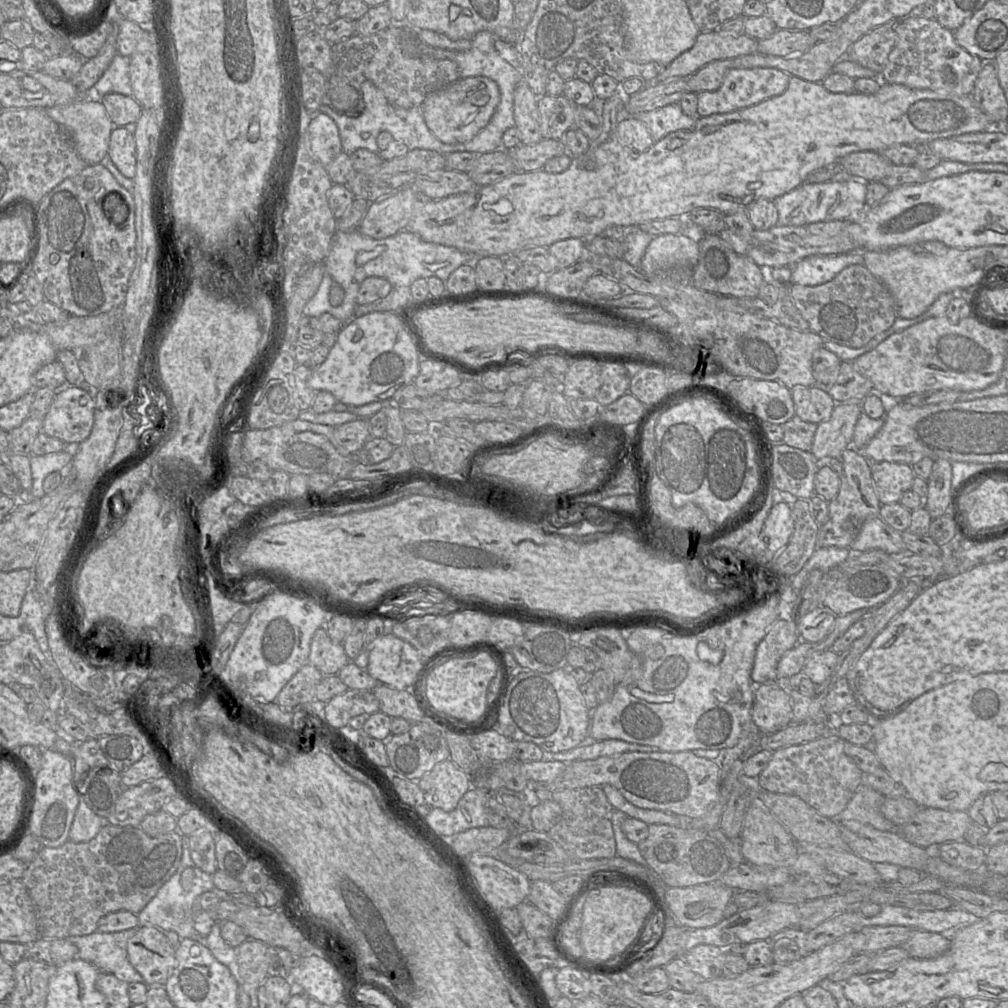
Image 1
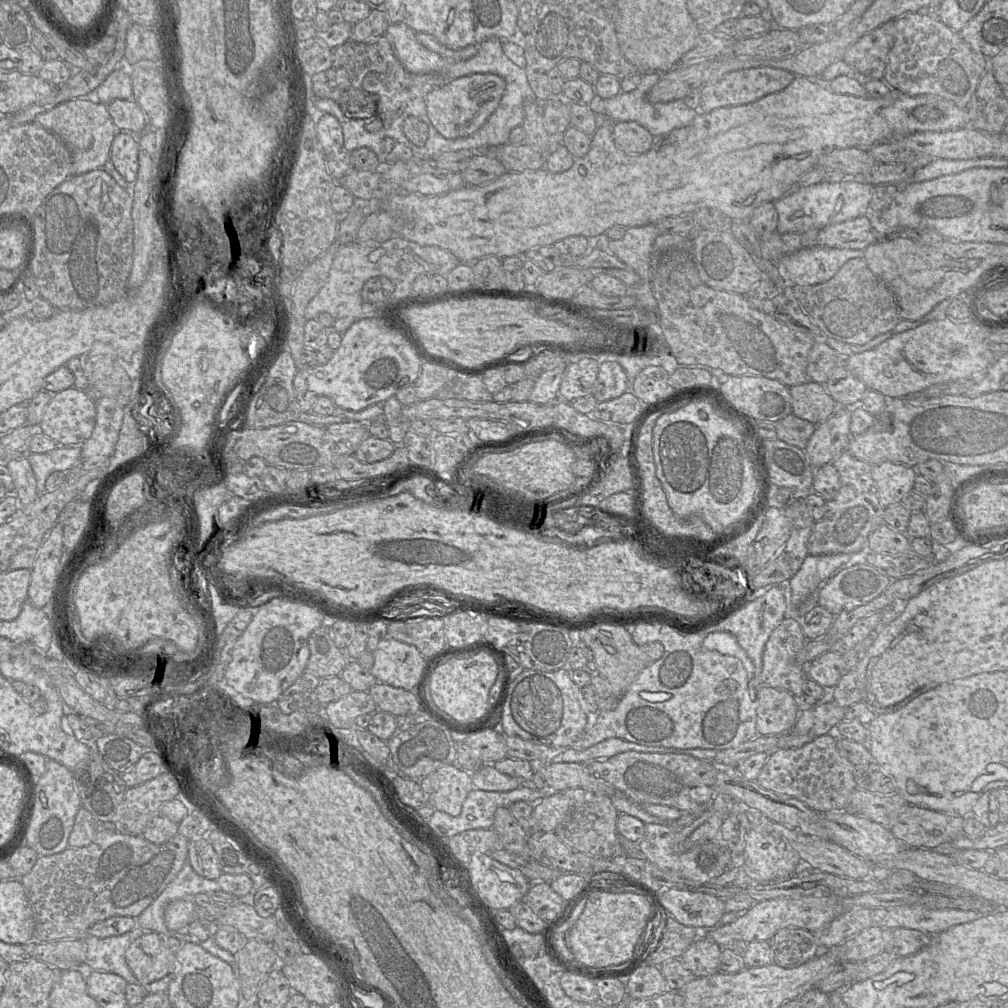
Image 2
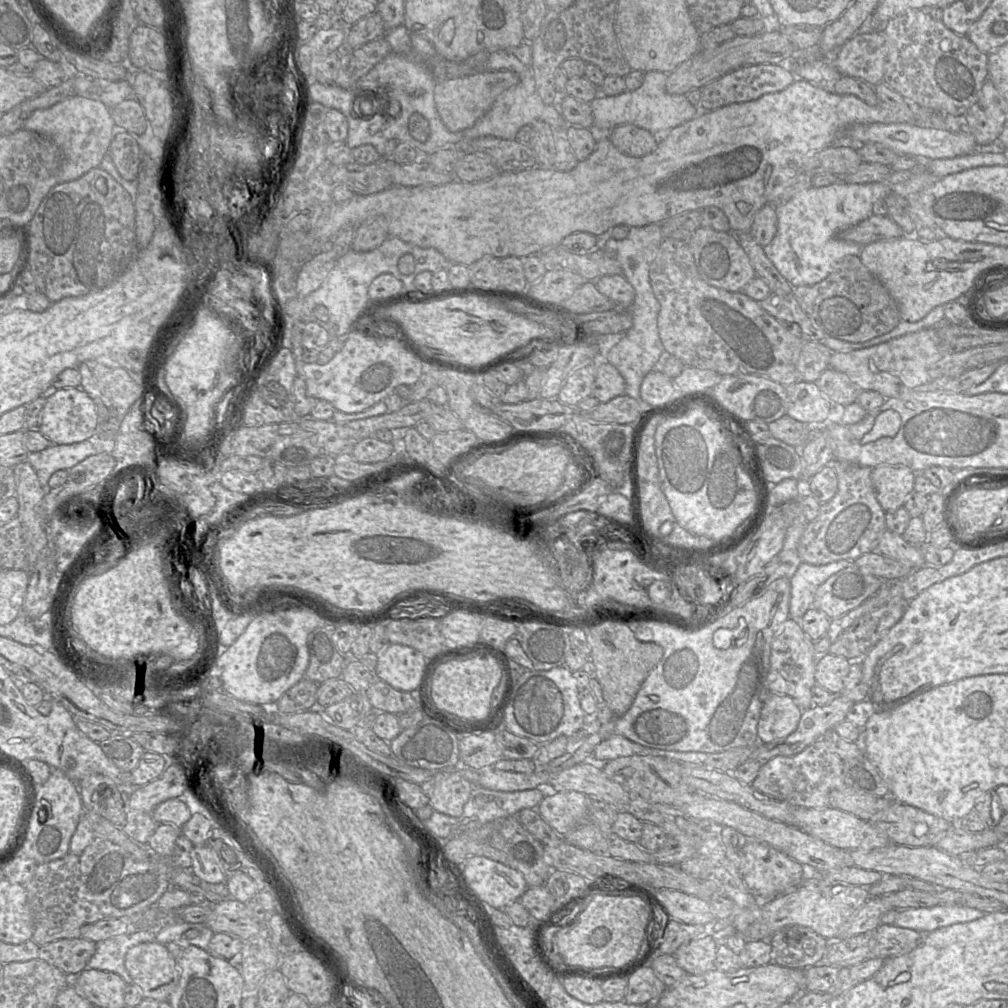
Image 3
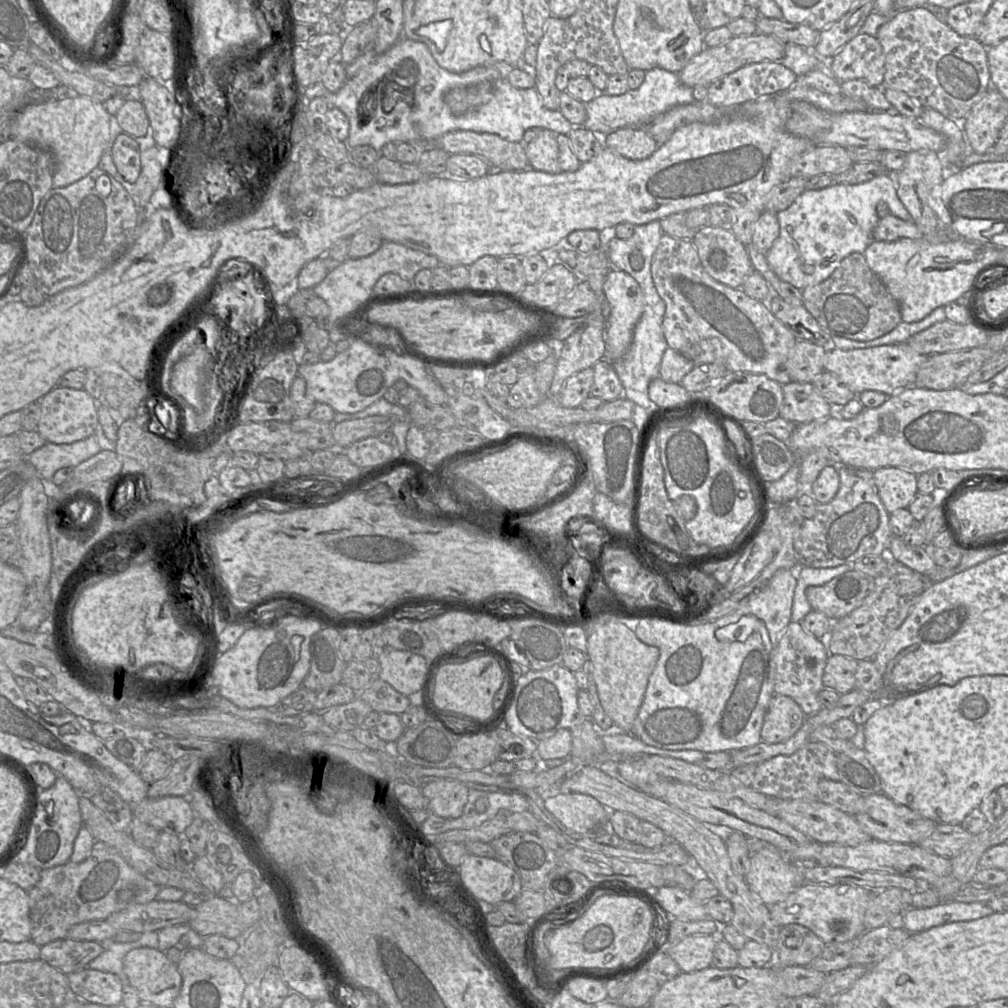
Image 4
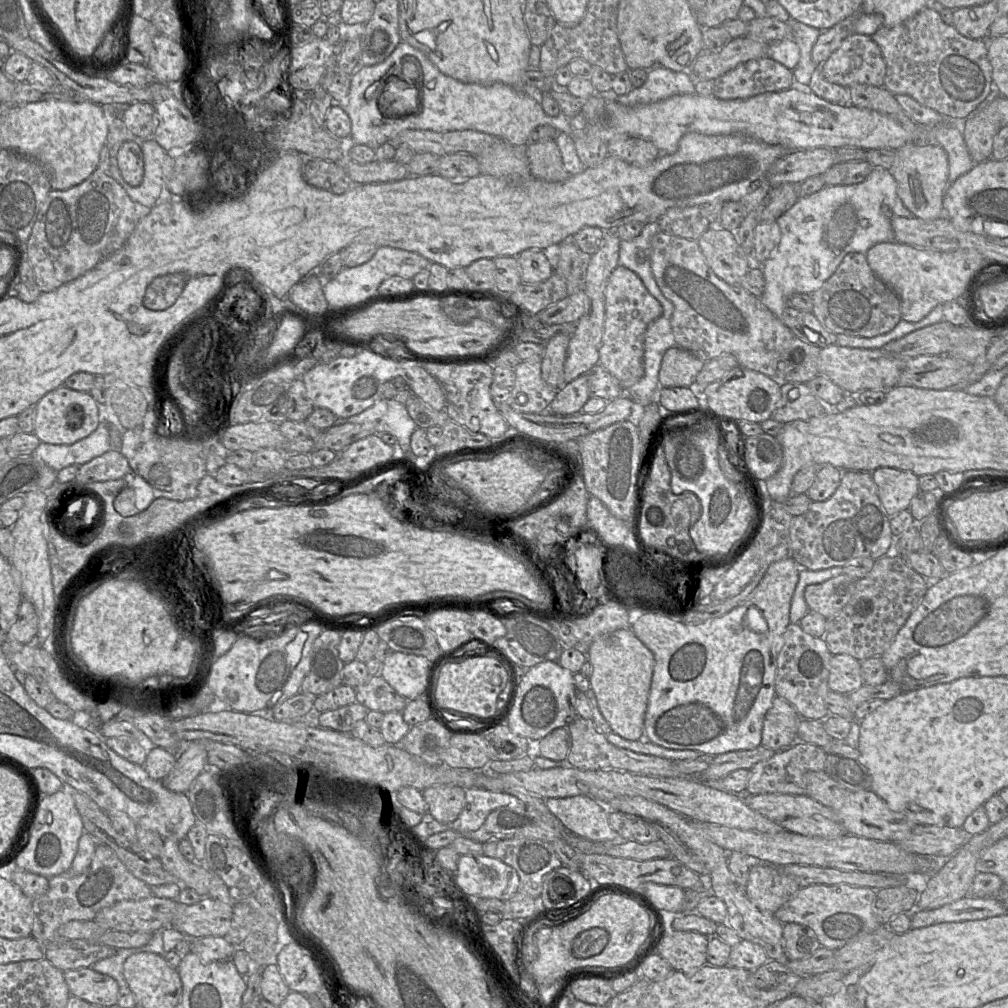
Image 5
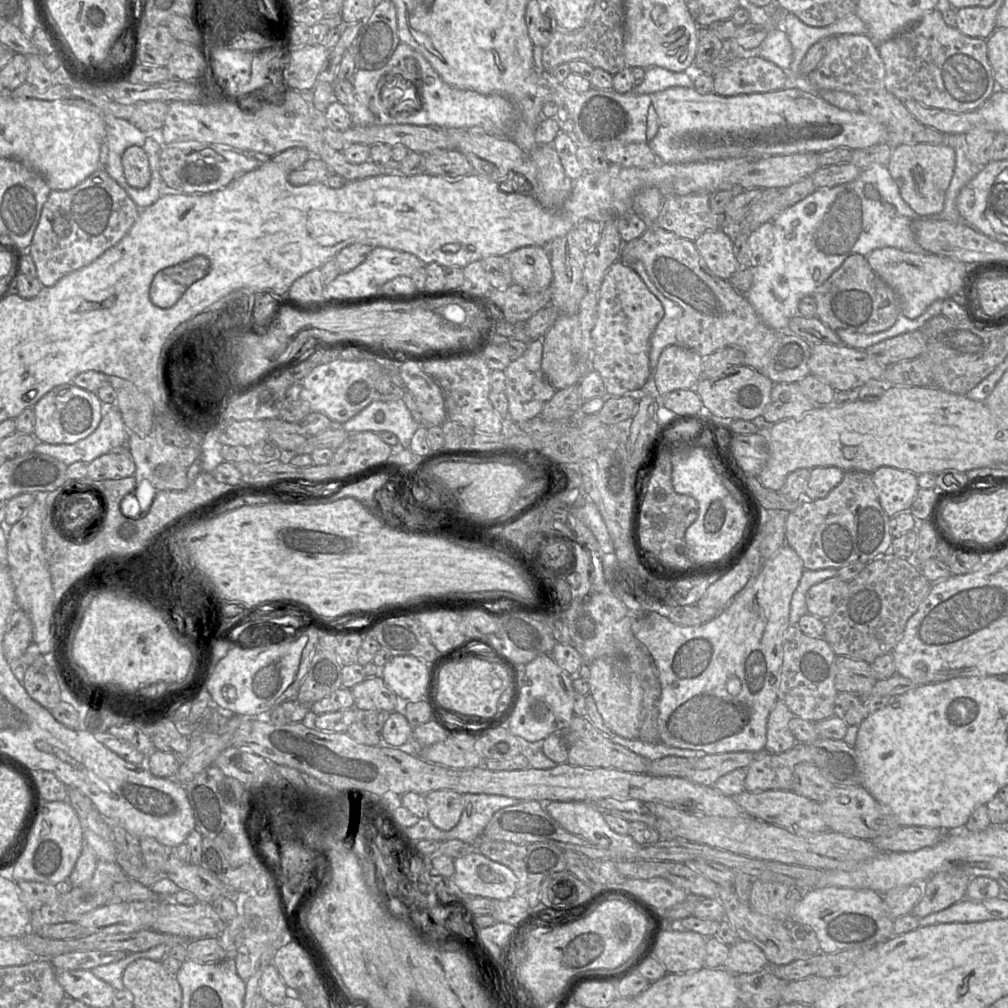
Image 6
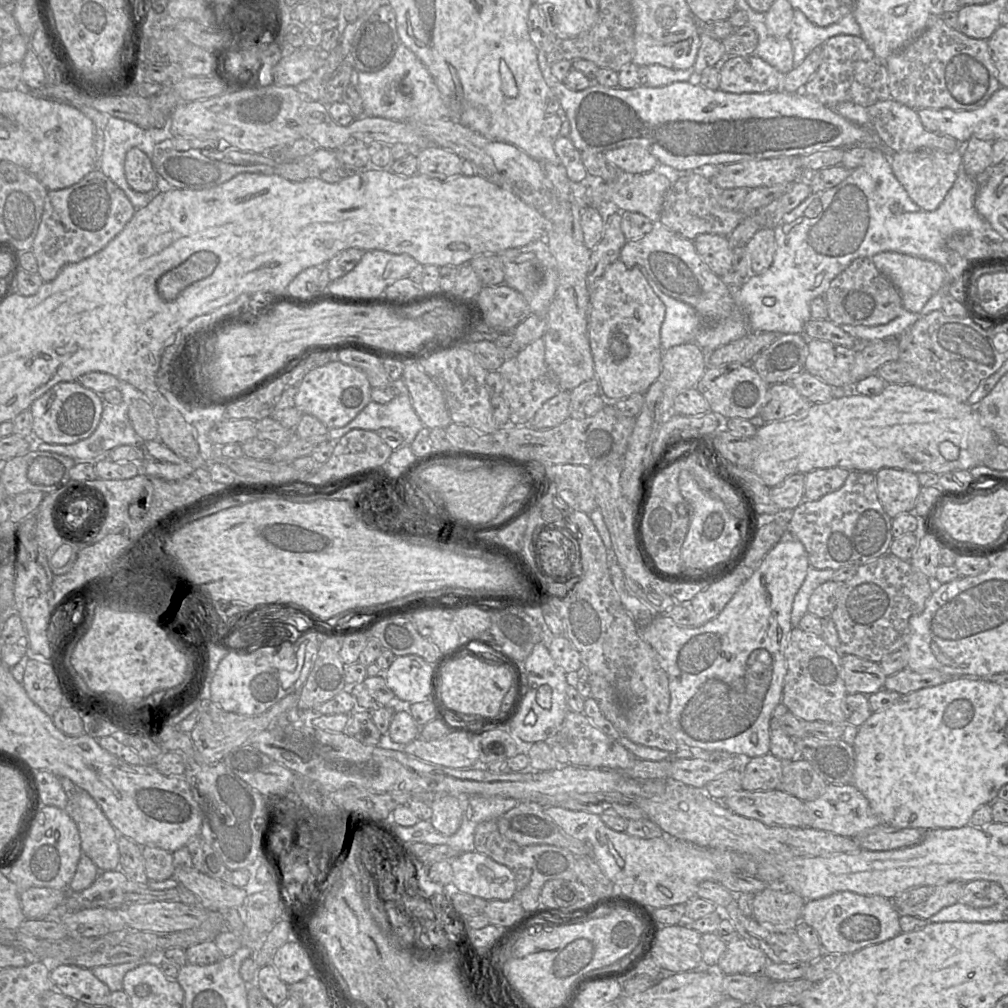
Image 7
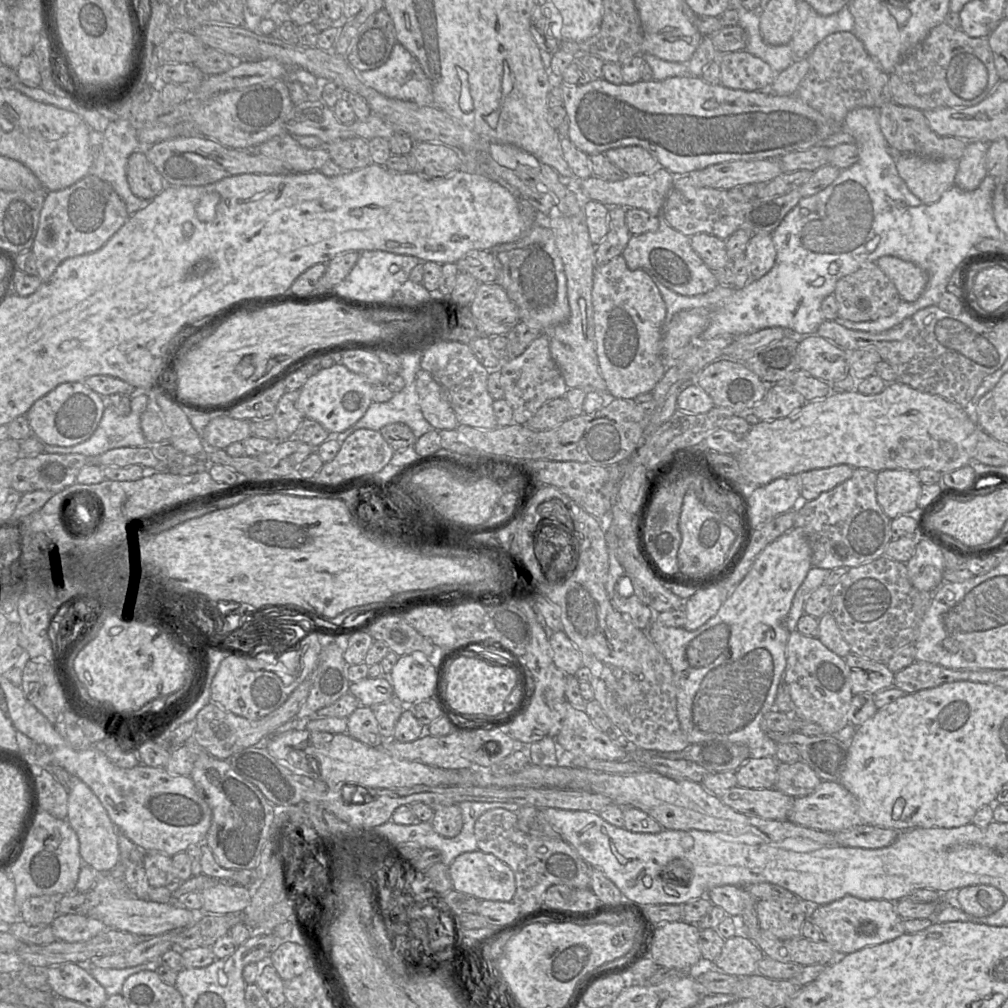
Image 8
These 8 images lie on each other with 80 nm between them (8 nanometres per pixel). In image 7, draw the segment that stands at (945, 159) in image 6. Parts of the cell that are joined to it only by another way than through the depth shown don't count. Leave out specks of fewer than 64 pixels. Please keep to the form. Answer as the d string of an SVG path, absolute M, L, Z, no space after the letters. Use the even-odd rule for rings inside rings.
M918 150L894 152L890 157L893 174L906 190L911 200L924 211L934 211L952 188L962 163L962 150Z

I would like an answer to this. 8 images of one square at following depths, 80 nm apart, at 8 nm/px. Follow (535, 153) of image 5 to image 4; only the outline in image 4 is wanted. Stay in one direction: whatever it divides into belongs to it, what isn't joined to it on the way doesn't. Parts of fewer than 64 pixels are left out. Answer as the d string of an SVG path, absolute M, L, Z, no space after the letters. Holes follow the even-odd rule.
M543 129L539 136L525 144L529 168L551 174L562 172L559 164L559 146L557 134Z

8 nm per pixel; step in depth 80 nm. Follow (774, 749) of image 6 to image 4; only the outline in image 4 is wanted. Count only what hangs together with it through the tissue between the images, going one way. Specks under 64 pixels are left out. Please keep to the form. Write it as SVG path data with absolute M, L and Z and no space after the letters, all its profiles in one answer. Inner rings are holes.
M775 693L764 716L761 740L768 744L788 740L801 728L806 717L791 697Z

